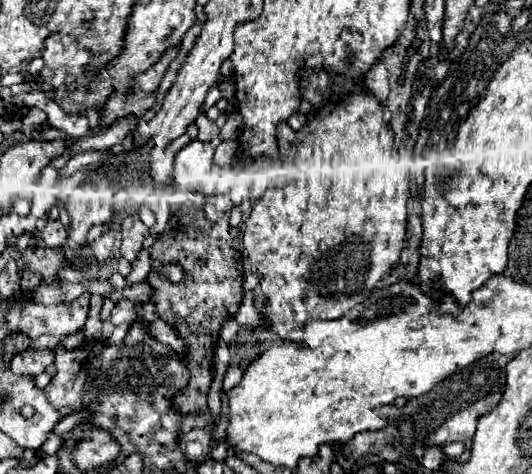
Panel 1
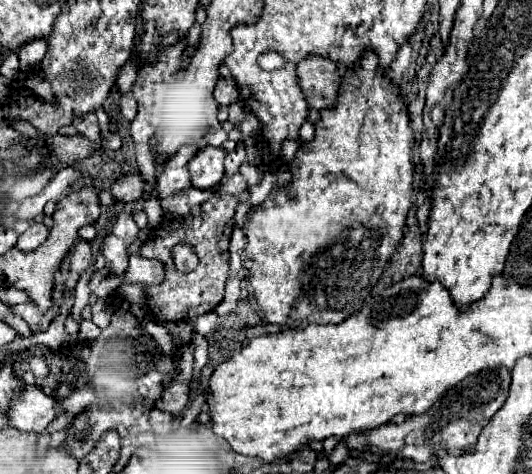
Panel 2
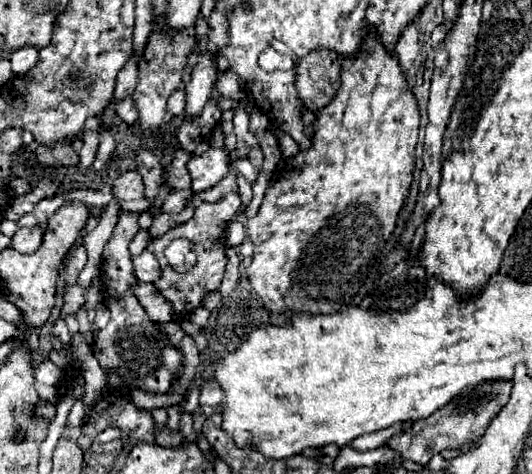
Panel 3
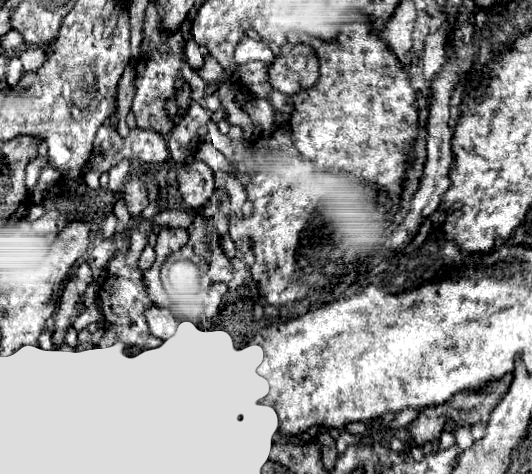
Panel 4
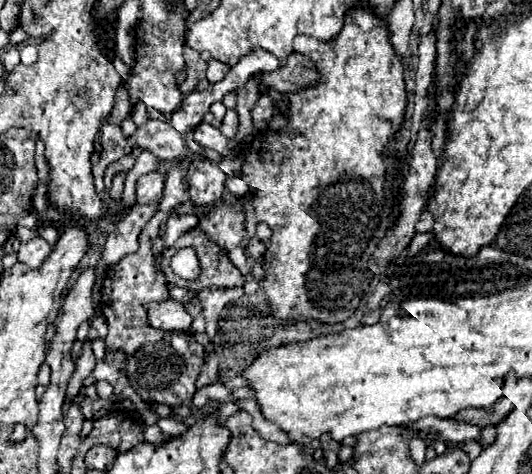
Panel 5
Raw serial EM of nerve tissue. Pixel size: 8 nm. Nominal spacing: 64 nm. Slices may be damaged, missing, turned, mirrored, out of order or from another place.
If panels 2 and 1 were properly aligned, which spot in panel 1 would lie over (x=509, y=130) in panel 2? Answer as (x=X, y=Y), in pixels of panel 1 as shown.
(x=489, y=129)

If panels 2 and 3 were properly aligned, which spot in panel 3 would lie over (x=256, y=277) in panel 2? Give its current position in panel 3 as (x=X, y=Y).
(x=253, y=269)

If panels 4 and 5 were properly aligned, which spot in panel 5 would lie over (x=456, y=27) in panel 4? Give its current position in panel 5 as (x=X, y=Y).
(x=449, y=29)

